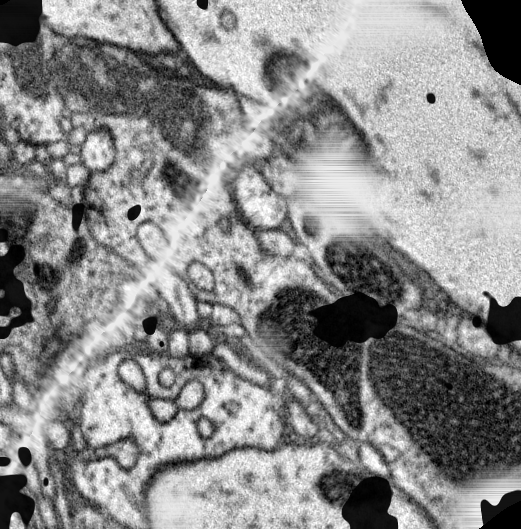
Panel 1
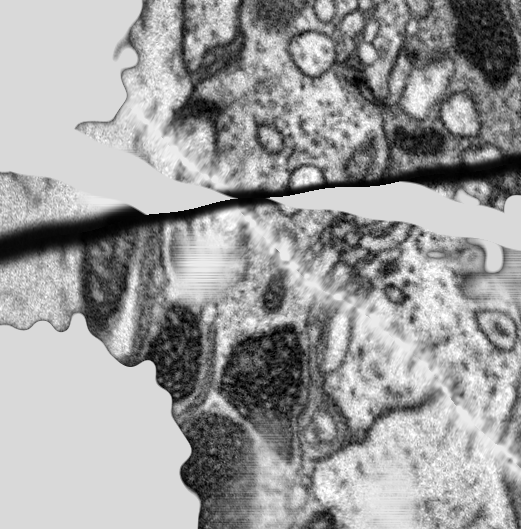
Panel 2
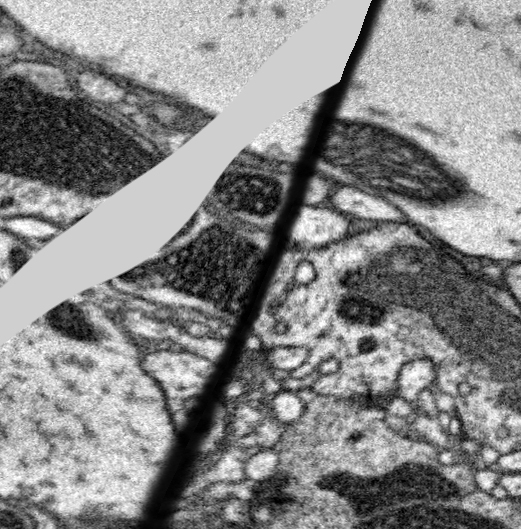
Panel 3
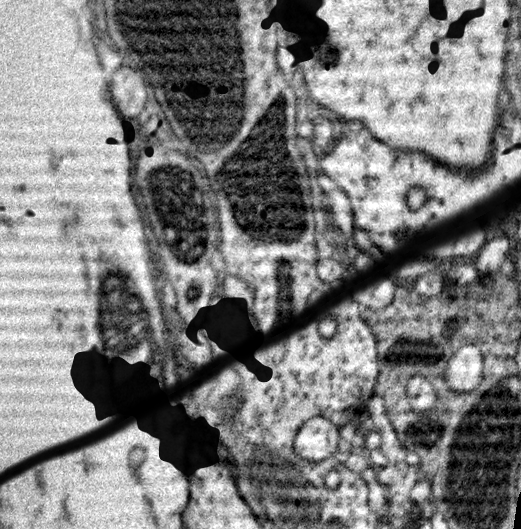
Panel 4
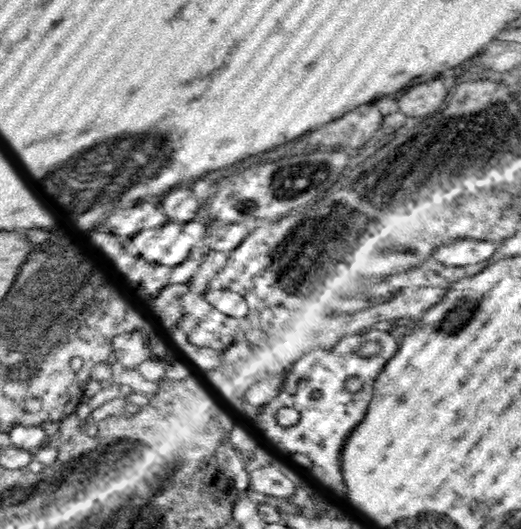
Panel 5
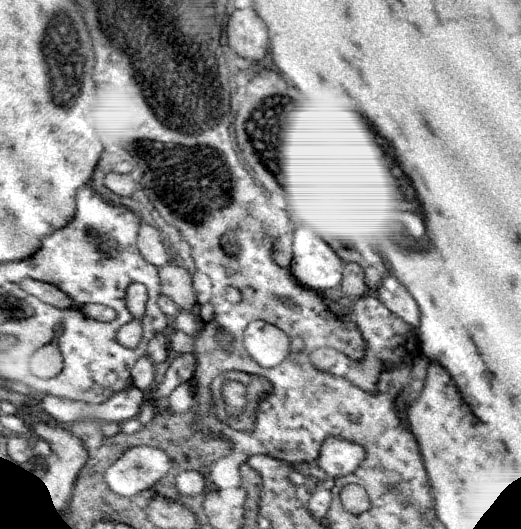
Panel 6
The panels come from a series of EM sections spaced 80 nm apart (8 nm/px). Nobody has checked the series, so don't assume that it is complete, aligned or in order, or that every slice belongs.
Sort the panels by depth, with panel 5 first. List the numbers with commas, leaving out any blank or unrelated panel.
5, 3, 1, 4, 2, 6

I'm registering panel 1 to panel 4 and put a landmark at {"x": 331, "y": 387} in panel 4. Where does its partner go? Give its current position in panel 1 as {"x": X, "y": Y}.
{"x": 116, "y": 194}

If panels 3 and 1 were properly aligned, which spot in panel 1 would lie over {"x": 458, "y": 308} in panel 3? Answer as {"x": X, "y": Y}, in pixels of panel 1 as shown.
{"x": 138, "y": 94}

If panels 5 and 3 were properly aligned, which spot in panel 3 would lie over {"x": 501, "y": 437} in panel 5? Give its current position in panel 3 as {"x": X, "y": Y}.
{"x": 27, "y": 436}

